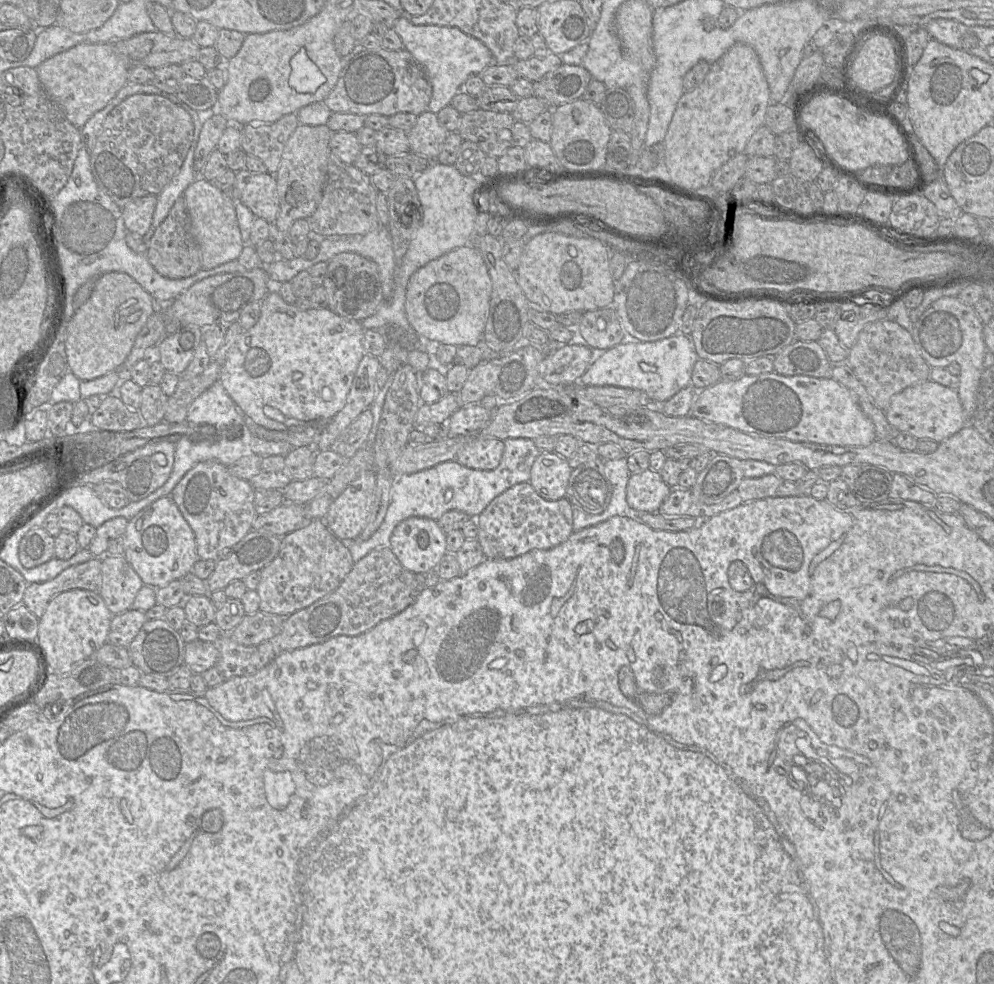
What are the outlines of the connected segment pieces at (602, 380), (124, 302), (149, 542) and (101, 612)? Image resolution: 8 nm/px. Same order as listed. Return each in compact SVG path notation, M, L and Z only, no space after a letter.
M677 333L653 342L642 342L626 337L624 342L596 357L580 377L581 386L615 386L645 392L656 404L661 405L691 383L694 364L698 360L691 336Z
M127 273L98 276L90 297L67 326L65 350L69 370L81 381L87 381L122 368L137 335L156 310L153 297Z
M164 496L139 512L129 520L124 534L126 560L131 564L140 576L144 585L155 589L165 587L176 579L183 578L186 574L192 573L194 564L199 560L194 531L188 524L172 496Z
M72 589L55 596L39 619L37 642L45 652L47 662L53 673L70 672L81 662L91 657L101 646L107 643L113 614L107 608L99 592L84 589Z

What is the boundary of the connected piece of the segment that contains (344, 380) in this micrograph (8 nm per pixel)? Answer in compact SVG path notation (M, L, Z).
M278 292L268 293L261 301L261 315L257 323L247 331L243 331L236 343L228 352L221 370L220 381L232 400L249 416L252 421L268 430L283 431L290 428L307 428L313 425L326 425L345 405L354 376L363 356L365 328L361 321L347 319L337 315L329 308L299 310L286 303Z

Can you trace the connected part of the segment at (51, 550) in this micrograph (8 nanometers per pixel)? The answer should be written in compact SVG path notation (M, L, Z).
M43 527L28 531L19 544L19 560L31 569L55 557L55 537Z

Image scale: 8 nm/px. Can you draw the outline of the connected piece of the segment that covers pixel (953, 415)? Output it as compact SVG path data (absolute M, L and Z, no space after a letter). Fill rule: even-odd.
M931 379L909 386L893 395L884 413L895 432L907 432L917 439L927 438L937 443L949 438L969 423L957 390Z

